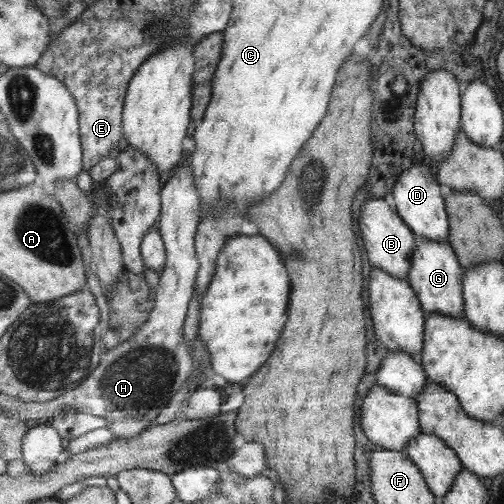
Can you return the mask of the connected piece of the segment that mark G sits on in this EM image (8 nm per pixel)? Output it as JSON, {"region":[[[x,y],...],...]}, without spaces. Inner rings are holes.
{"region":[[[416,237],[416,250],[413,250],[412,270],[409,270],[408,283],[421,301],[426,313],[439,313],[453,318],[464,318],[463,269],[457,260],[455,250],[448,241],[432,241]]]}

